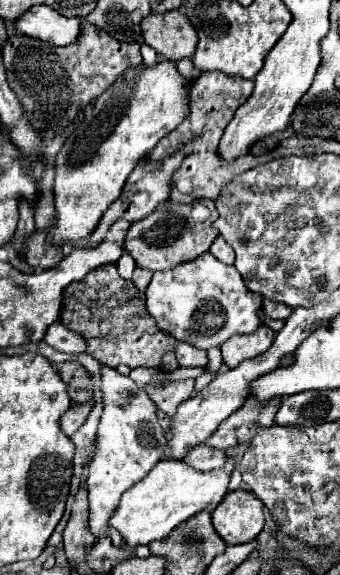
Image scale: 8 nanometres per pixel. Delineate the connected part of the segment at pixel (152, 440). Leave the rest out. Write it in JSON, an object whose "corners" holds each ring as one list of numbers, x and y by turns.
{"corners":[[100,363,102,371,102,417,98,425,96,455,90,463,88,475,88,501,90,501,90,529,96,537,104,535,108,515,116,511,120,495,140,481,166,453,166,435,156,417,156,405,148,399,146,391,130,377,120,375,116,369]]}

